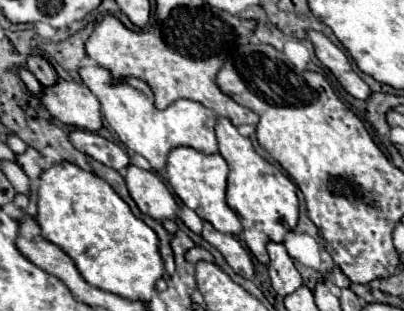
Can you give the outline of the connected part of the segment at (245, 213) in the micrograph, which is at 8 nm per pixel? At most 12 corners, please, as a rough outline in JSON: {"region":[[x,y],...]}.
{"region":[[216,121],[226,201],[260,263],[298,221],[296,185]]}

